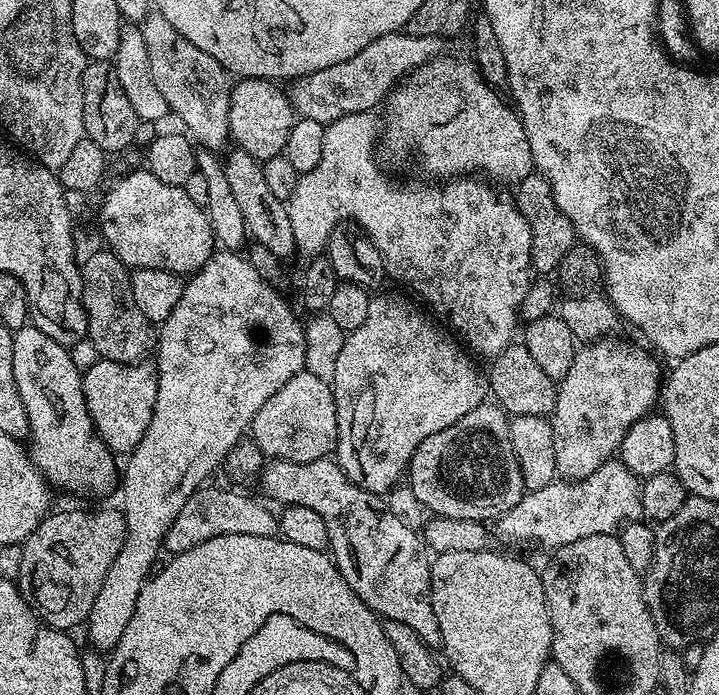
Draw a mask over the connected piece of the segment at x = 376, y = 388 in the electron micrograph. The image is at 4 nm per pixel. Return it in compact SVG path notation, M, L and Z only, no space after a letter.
M386 292L370 298L370 307L366 312L366 319L354 332L347 333L342 351L338 354L337 365L335 366L334 378L330 382L332 392L335 394L335 412L338 414L338 434L336 435L336 446L334 458L340 469L346 474L348 480L354 482L358 487L366 489L376 495L385 495L399 478L405 473L409 461L412 460L413 451L418 448L422 441L436 434L446 426L452 425L458 418L464 417L478 405L485 403L489 393L487 377L478 372L475 364L470 360L471 355L463 348L463 345L454 340L455 335L446 332L423 307L418 308L407 295Z

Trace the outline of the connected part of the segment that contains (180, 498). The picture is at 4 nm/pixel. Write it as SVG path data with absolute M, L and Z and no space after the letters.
M216 250L213 251L212 257L201 266L199 272L191 273L184 280L182 298L178 298L178 306L174 306L170 318L166 318L163 324L159 325L158 343L154 348L154 363L157 367L156 377L158 378L158 398L154 402L154 414L150 418L150 426L142 438L142 442L138 442L136 449L127 457L128 465L125 468L123 465L122 468L122 484L124 480L124 505L122 505L122 511L124 521L128 527L126 542L122 546L118 558L114 558L114 566L110 566L110 570L102 582L102 590L98 590L98 594L94 598L94 606L90 610L86 621L88 640L92 643L89 645L95 651L108 654L118 646L118 638L122 638L122 633L126 631L126 626L132 615L134 615L134 606L138 606L138 594L144 589L146 581L150 579L150 573L153 571L152 563L155 562L156 555L161 555L164 535L168 533L168 528L174 522L174 518L178 518L178 510L182 510L182 506L186 506L186 502L196 493L197 488L207 481L204 479L215 468L217 470L223 465L224 459L230 454L234 444L251 429L254 414L258 414L258 410L262 410L266 398L278 394L278 390L282 390L282 386L286 386L286 382L290 382L290 378L294 378L294 374L305 371L306 342L304 341L304 324L292 313L287 298L280 296L280 290L279 287L268 284L254 270L251 262L239 251Z

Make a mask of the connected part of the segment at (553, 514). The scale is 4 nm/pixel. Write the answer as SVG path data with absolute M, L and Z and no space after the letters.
M613 458L607 460L602 466L598 466L598 470L594 470L594 474L590 474L581 480L571 482L553 482L550 486L542 486L542 490L534 490L533 492L525 491L523 498L518 502L518 506L514 506L511 510L506 510L506 514L502 514L494 522L494 532L497 537L500 536L504 540L513 540L516 544L549 544L552 550L560 548L563 544L573 544L578 542L578 538L590 538L590 534L606 534L607 532L615 533L629 522L636 522L644 516L642 510L642 502L640 501L640 485L641 477L635 476L626 465L620 463L619 459Z

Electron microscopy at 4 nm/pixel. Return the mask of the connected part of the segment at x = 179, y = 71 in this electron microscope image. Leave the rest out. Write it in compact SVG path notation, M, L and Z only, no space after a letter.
M149 11L142 27L146 51L150 54L150 70L154 70L154 82L158 82L158 90L162 90L162 98L166 98L171 115L176 115L185 124L183 127L201 149L220 150L216 148L230 140L228 115L233 77L217 60L210 58L206 50L198 50L194 42L182 38L160 12Z

